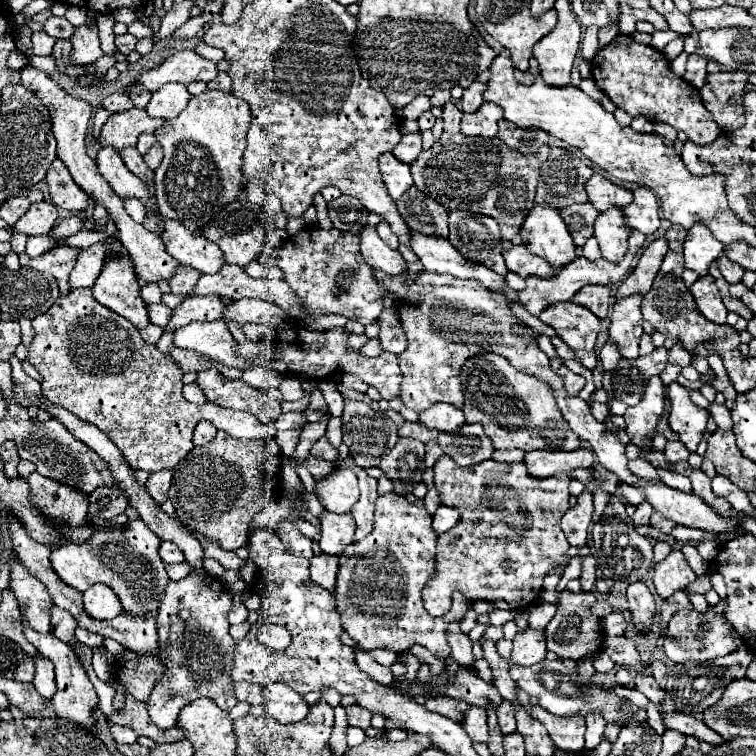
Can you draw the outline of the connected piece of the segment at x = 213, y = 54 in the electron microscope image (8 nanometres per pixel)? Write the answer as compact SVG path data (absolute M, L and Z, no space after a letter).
M200 42L200 44L196 46L196 52L198 52L200 56L204 56L204 58L208 58L208 60L216 60L216 62L224 58L224 52L222 52L220 48L212 48L212 46L204 44L204 42Z

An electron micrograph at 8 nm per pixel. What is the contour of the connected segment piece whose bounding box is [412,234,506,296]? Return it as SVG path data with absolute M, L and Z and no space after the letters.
M412 234L412 250L420 258L424 270L436 274L450 274L462 280L476 280L490 292L506 296L506 278L492 272L484 264L468 262L446 238L428 238L424 234Z

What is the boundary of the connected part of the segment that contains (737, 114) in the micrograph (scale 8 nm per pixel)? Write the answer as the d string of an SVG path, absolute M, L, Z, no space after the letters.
M716 72L706 78L700 98L722 130L736 130L744 124L742 96L746 82L748 74L744 72Z

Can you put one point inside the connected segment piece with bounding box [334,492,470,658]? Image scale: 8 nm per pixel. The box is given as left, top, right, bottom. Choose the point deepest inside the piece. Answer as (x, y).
(378, 589)

